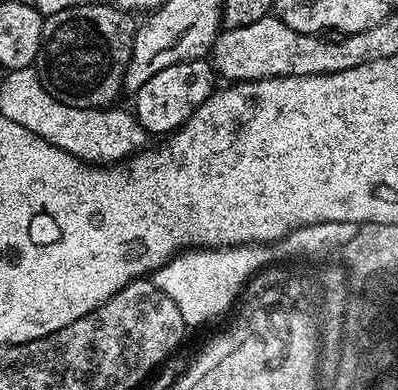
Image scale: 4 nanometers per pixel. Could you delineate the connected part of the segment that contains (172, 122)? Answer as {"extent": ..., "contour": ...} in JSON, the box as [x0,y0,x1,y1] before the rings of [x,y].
{"extent":[133,59,216,134],"contour":[[[205,59],[174,63],[160,70],[160,74],[152,74],[152,78],[148,78],[148,82],[144,82],[144,86],[140,86],[133,97],[137,123],[150,134],[170,134],[181,129],[181,124],[185,120],[187,123],[194,111],[215,91],[214,78],[216,72]]]}

